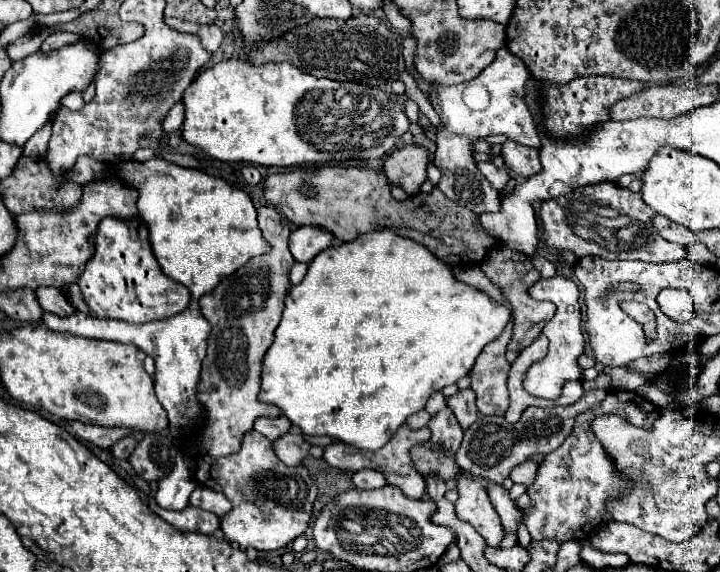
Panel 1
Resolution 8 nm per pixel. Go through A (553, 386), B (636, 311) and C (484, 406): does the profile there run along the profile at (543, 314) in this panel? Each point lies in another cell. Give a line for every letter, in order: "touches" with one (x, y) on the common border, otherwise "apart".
A: touches (542, 300)
B: apart
C: touches (511, 330)

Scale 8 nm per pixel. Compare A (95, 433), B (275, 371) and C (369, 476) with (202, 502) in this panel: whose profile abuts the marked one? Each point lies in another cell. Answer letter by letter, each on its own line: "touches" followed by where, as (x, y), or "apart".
A: apart
B: apart
C: apart

